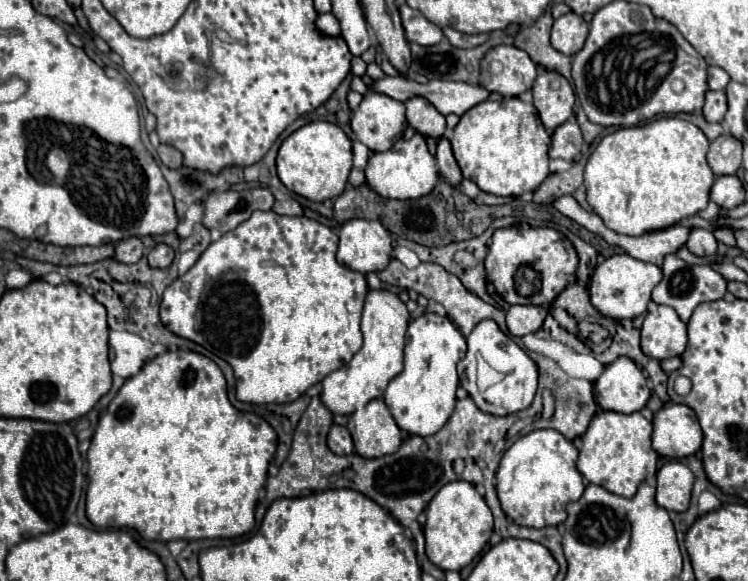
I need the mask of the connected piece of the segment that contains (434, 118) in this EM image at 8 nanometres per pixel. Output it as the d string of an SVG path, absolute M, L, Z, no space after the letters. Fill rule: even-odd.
M411 97L405 101L407 121L423 137L439 139L445 133L445 117L423 97Z

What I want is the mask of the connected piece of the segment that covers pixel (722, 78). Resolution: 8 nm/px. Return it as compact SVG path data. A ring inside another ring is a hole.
M709 67L709 89L725 89L731 77L721 67Z

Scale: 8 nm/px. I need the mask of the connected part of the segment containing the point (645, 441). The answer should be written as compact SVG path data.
M597 413L583 435L583 447L579 451L577 469L589 483L605 487L609 493L631 499L637 493L637 487L657 472L659 456L651 447L651 431L651 423L641 413Z

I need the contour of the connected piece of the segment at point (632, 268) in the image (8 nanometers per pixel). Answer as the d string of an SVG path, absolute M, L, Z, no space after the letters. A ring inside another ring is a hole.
M627 253L613 255L613 257L605 259L601 265L597 265L595 271L593 271L591 285L589 285L591 303L605 317L611 317L611 319L617 319L617 321L635 319L635 317L639 317L641 313L647 311L647 305L651 301L651 291L661 279L663 279L661 267L633 259Z

